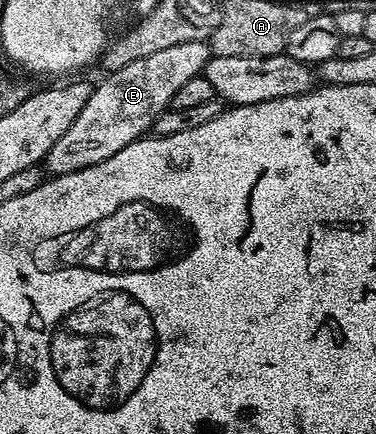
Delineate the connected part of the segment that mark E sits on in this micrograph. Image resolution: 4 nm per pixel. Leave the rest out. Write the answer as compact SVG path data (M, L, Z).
M208 41L178 43L154 55L146 55L146 59L134 59L134 63L122 67L122 71L107 74L103 78L105 81L93 88L78 119L70 123L70 131L50 147L46 158L47 172L61 177L82 171L110 159L110 155L122 151L122 147L140 140L151 130L156 116L171 106L175 93L188 80L203 74L209 56Z

